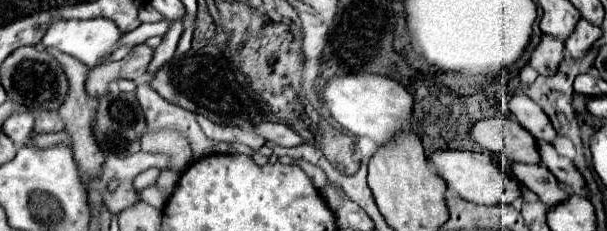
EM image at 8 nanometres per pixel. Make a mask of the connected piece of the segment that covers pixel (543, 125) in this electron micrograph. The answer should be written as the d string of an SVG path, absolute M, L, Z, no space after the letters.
M516 94L512 100L510 100L510 104L508 104L508 110L516 116L516 120L524 126L524 128L528 128L528 132L532 132L532 136L536 136L538 140L544 140L544 142L554 142L556 140L556 136L558 136L558 132L556 132L556 128L552 126L552 122L548 120L548 116L546 116L546 112L538 106L538 104L534 104L532 100L528 100L528 96L526 94Z

